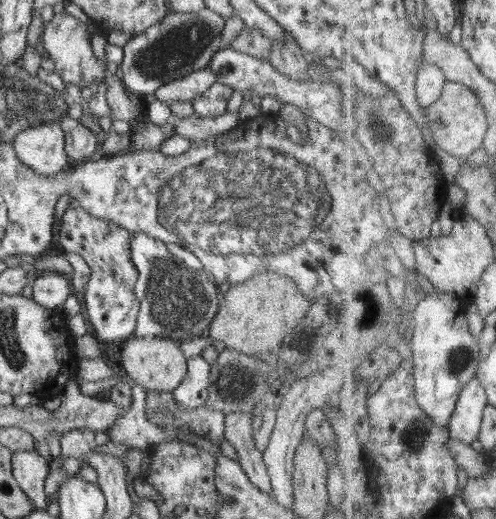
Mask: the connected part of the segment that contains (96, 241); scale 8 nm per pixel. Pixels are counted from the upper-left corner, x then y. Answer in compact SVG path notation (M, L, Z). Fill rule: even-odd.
M78 203L68 204L56 230L64 254L76 253L88 263L90 279L84 289L84 311L90 331L101 343L127 341L134 337L140 301L134 293L138 270L131 259L133 232L121 225L101 221L87 214Z

